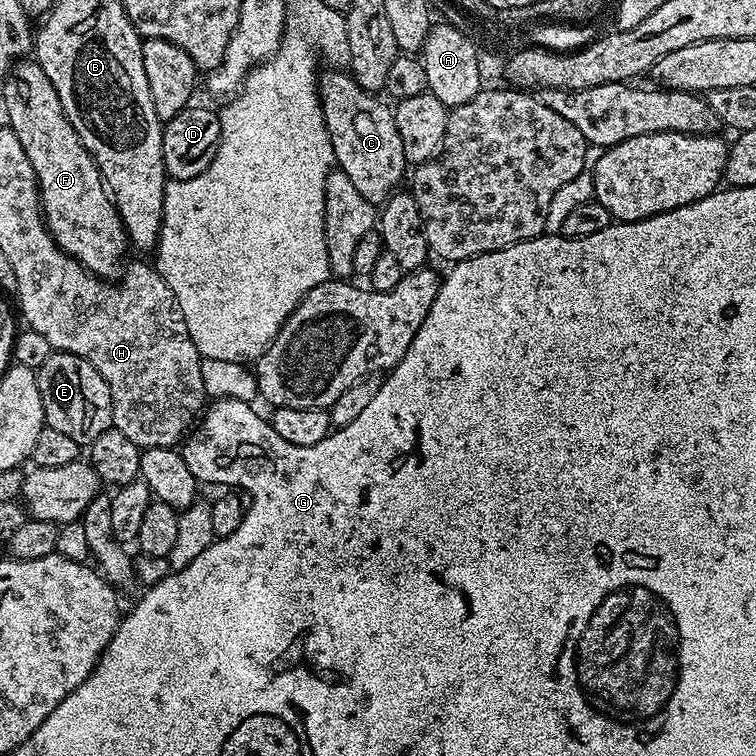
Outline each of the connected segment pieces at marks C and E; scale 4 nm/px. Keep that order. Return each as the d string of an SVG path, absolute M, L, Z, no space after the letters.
M336 68L327 70L319 75L318 91L337 167L367 201L381 205L401 185L399 182L408 168L393 109L358 86L349 73Z
M54 350L50 354L50 358L46 358L46 362L42 362L42 366L36 369L36 385L38 386L38 394L42 394L45 425L74 438L74 442L78 442L81 446L92 444L94 438L98 438L98 434L102 434L106 429L112 427L110 386L106 386L102 374L98 374L98 370L94 370L94 366L90 366L90 362L69 352Z

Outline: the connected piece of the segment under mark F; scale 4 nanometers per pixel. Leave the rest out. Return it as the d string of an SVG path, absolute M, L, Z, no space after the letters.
M22 58L14 63L2 84L7 123L14 134L18 134L18 142L22 142L22 150L26 150L26 158L30 160L40 211L52 241L92 275L119 277L125 263L124 251L130 248L128 234L108 189L104 187L98 166L86 146L82 146L74 126L70 126L53 84L32 58Z

